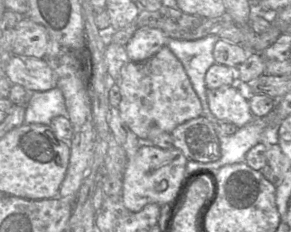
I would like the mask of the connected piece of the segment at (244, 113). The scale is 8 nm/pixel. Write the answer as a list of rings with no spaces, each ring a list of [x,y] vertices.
[[[247,84],[239,87],[222,85],[216,89],[207,89],[209,109],[218,120],[233,123],[240,128],[254,119],[244,85]]]

